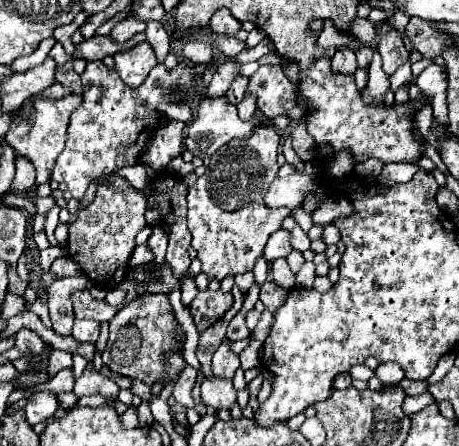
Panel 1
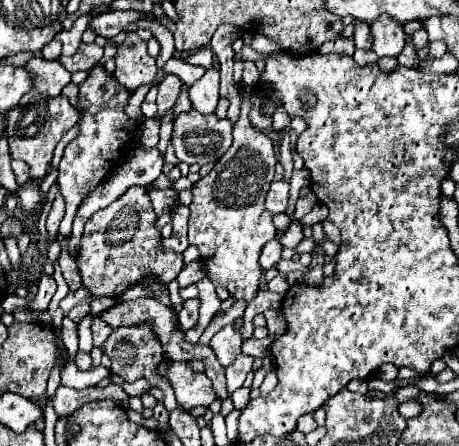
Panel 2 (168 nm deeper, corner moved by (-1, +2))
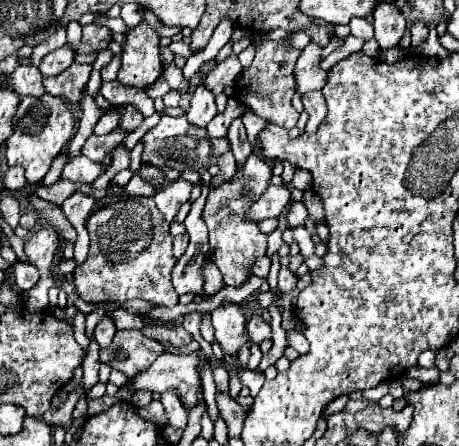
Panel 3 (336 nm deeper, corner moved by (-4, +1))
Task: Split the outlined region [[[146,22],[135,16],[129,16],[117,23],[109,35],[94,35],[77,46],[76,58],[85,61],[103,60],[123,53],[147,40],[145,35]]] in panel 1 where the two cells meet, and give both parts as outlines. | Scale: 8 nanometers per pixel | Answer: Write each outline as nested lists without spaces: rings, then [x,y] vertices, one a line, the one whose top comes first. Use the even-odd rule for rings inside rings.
[[[129,16],[117,23],[110,32],[110,37],[118,43],[123,43],[134,37],[136,33],[144,33],[146,29],[146,22],[140,20],[135,16]]]
[[[145,32],[136,33],[134,37],[123,43],[114,41],[110,35],[94,35],[77,46],[77,53],[73,54],[72,58],[73,60],[79,58],[85,61],[103,60],[106,57],[116,55],[116,53],[128,51],[145,40],[147,40]]]

